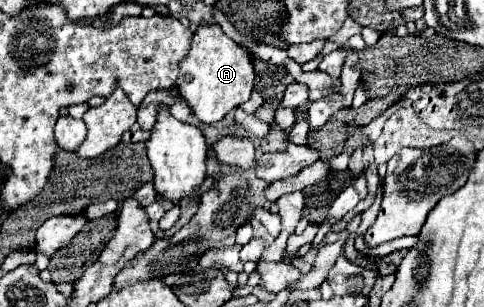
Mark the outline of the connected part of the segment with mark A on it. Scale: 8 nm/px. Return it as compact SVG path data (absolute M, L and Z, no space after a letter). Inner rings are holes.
M198 24L192 40L192 48L188 58L180 66L178 74L178 88L184 98L184 102L190 106L190 110L206 124L214 124L222 120L230 110L238 108L250 98L250 92L254 88L254 64L252 54L236 44L232 38L228 38L218 24Z

